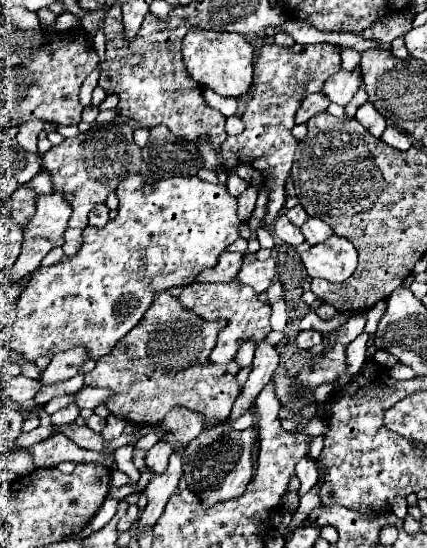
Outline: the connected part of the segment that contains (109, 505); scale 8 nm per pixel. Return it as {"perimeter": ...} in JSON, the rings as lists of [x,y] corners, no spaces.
{"perimeter":[[[106,498],[104,500],[104,506],[100,506],[100,510],[96,512],[96,518],[92,518],[92,522],[90,522],[90,528],[96,532],[96,530],[100,530],[114,514],[116,514],[116,510],[118,510],[118,500],[114,500],[114,498]]]}

